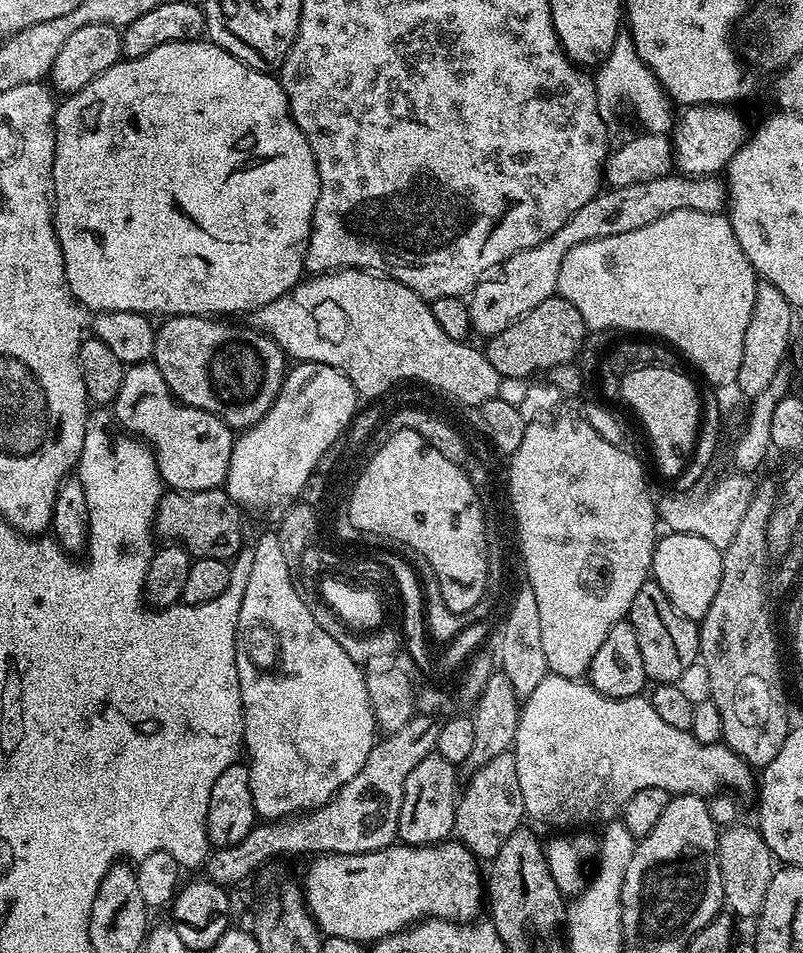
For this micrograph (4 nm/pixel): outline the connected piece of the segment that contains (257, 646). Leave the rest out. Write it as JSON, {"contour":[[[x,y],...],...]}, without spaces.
{"contour":[[[275,531],[264,532],[251,545],[254,550],[254,566],[250,566],[250,578],[246,582],[246,595],[242,597],[242,610],[238,610],[238,630],[236,631],[236,665],[238,666],[238,682],[240,683],[240,697],[242,698],[242,706],[244,707],[244,742],[243,747],[246,749],[246,763],[248,765],[248,773],[250,774],[250,794],[254,802],[254,810],[257,817],[261,821],[282,820],[291,818],[297,814],[303,814],[309,810],[321,808],[328,803],[328,799],[335,794],[346,782],[350,782],[350,778],[354,778],[354,774],[358,774],[358,770],[362,770],[362,766],[366,764],[366,758],[370,758],[370,750],[376,744],[378,739],[378,729],[376,727],[376,719],[372,713],[372,703],[368,697],[366,690],[366,672],[357,661],[350,658],[350,654],[346,654],[346,650],[342,650],[342,646],[338,646],[338,642],[334,642],[334,638],[330,638],[330,634],[326,634],[326,630],[322,630],[322,626],[318,626],[318,622],[314,622],[310,610],[306,610],[306,602],[302,602],[302,598],[298,598],[298,593],[294,591],[294,582],[290,582],[290,566],[286,566],[286,553],[282,550],[282,542],[279,535]]]}

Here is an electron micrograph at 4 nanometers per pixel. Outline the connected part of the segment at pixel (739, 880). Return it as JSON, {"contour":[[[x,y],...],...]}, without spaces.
{"contour":[[[742,822],[725,827],[716,841],[716,857],[720,863],[724,904],[727,911],[736,918],[759,916],[762,902],[766,902],[766,890],[770,886],[770,878],[774,871],[772,851],[766,846],[759,831],[755,827],[747,828]]]}

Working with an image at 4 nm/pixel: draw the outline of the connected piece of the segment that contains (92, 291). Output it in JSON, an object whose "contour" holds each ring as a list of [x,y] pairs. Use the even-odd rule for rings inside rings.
{"contour":[[[207,39],[183,40],[182,42],[170,42],[166,46],[158,46],[158,50],[150,50],[150,54],[142,54],[137,60],[121,58],[114,66],[110,66],[101,76],[95,76],[89,84],[82,86],[82,90],[65,95],[59,101],[54,121],[56,130],[56,157],[54,158],[54,170],[52,171],[52,190],[54,193],[54,207],[52,209],[52,225],[56,227],[56,237],[60,243],[60,249],[64,255],[64,273],[66,282],[72,291],[72,299],[77,305],[89,308],[89,313],[102,312],[161,312],[161,317],[170,316],[208,316],[209,314],[224,314],[220,312],[244,312],[250,314],[255,308],[266,306],[266,302],[274,302],[283,292],[288,292],[299,284],[305,275],[304,255],[308,253],[308,239],[312,233],[312,215],[314,206],[318,202],[318,190],[320,179],[314,162],[314,154],[310,150],[310,142],[298,130],[298,126],[292,120],[288,109],[288,99],[282,90],[279,79],[275,75],[260,72],[249,64],[244,64],[234,54],[222,50],[218,45]]]}

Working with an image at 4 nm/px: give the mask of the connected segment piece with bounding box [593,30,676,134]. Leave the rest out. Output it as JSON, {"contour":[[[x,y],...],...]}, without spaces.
{"contour":[[[622,30],[615,36],[610,54],[605,63],[597,67],[593,80],[601,112],[611,113],[610,110],[618,107],[624,101],[634,108],[634,112],[642,122],[642,128],[645,131],[666,134],[673,129],[676,121],[675,101],[658,82],[653,71],[642,62],[641,56],[637,54],[637,48],[633,45],[633,38],[629,31]]]}

